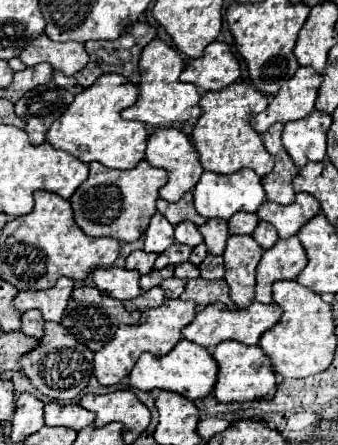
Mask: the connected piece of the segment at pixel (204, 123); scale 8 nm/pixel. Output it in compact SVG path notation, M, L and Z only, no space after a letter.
M234 83L222 91L208 91L200 99L202 115L194 125L192 139L200 155L200 163L212 173L236 173L250 167L256 175L264 177L274 167L274 157L266 151L260 135L250 127L252 115L260 113L268 105L266 97L248 83Z

